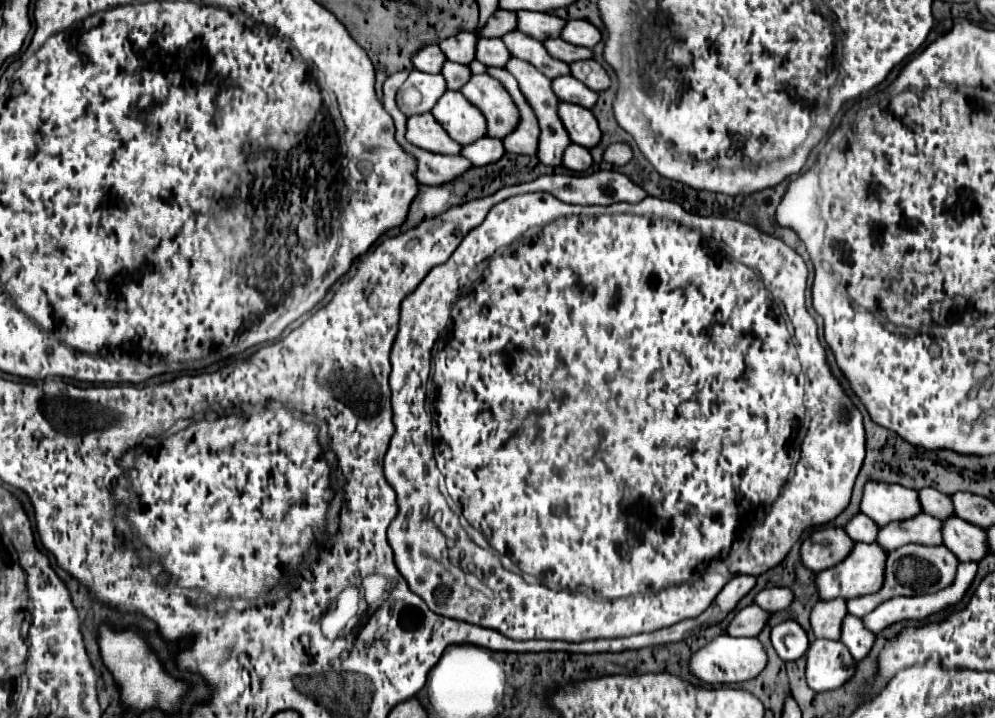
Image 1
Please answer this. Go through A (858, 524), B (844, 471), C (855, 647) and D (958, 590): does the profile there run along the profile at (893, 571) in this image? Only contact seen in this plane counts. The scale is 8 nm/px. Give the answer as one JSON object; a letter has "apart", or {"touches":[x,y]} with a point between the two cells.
{"A":"apart","B":"apart","C":{"touches":[855,615]},"D":{"touches":[917,594]}}

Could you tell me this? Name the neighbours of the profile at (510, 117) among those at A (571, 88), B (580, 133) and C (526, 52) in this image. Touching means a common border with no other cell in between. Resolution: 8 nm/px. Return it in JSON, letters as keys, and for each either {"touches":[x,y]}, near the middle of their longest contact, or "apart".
{"A":"apart","B":"apart","C":"apart"}

